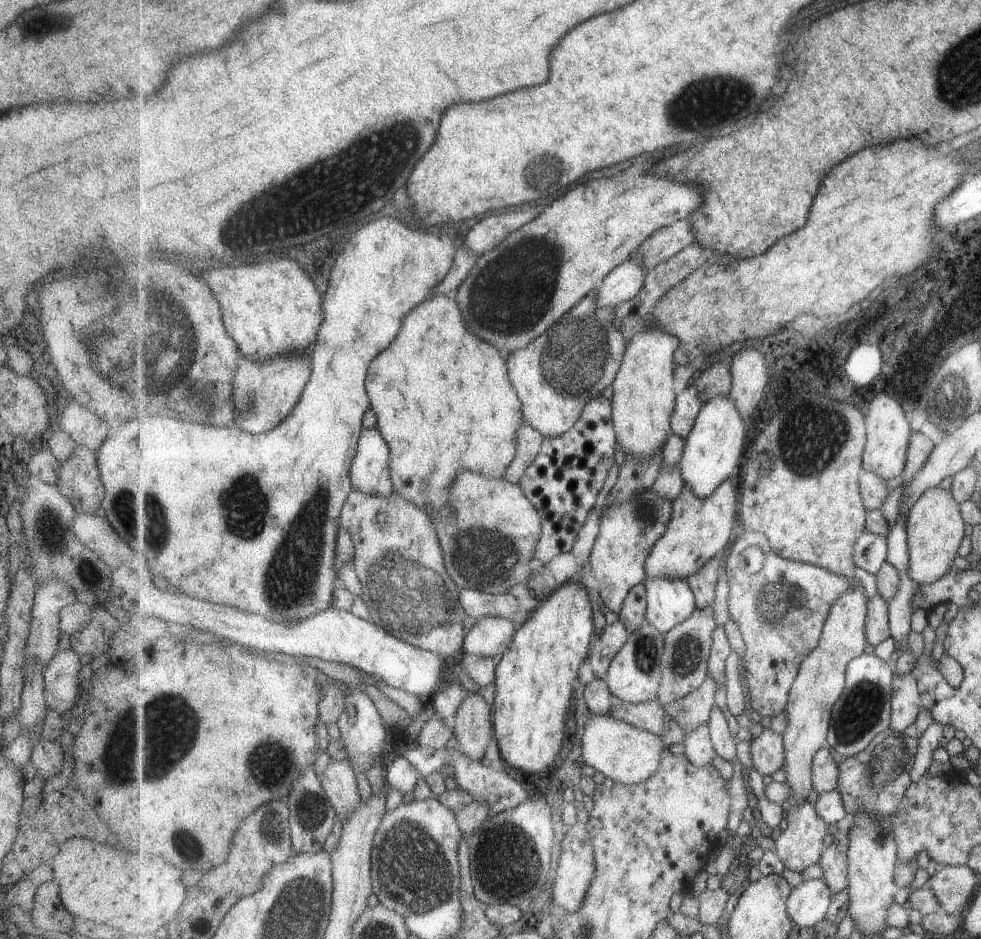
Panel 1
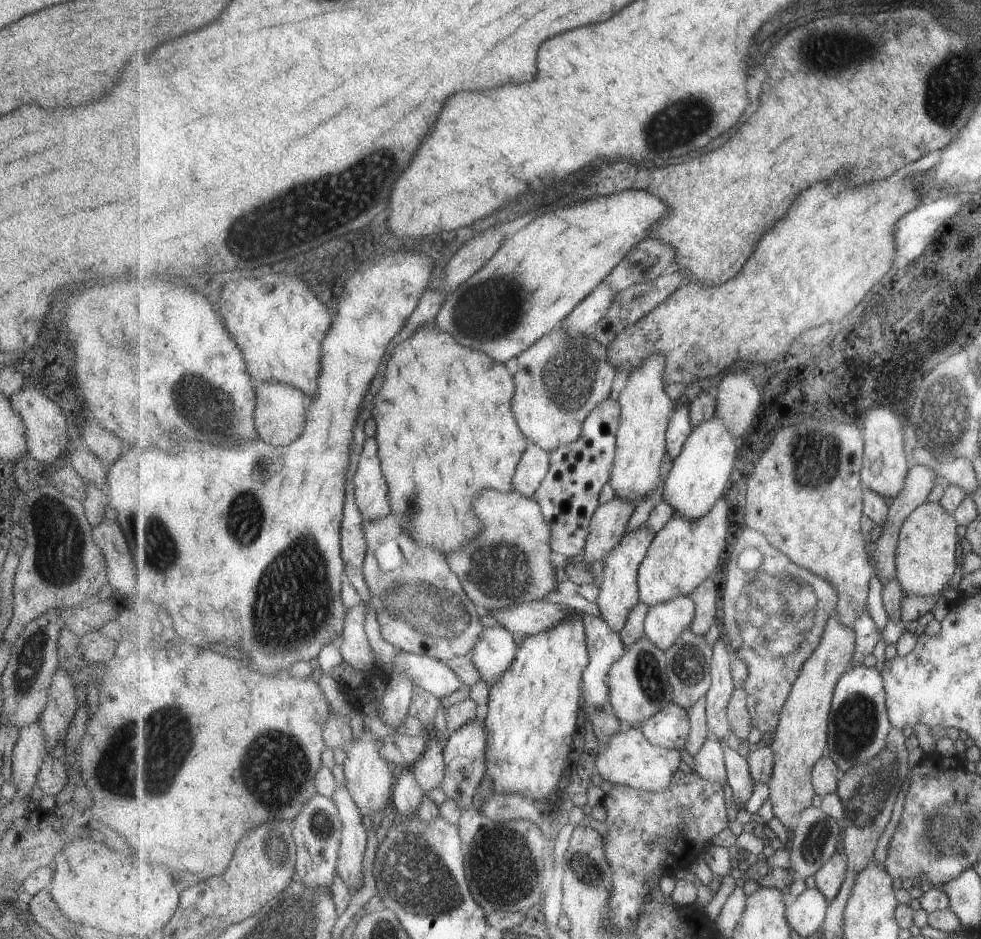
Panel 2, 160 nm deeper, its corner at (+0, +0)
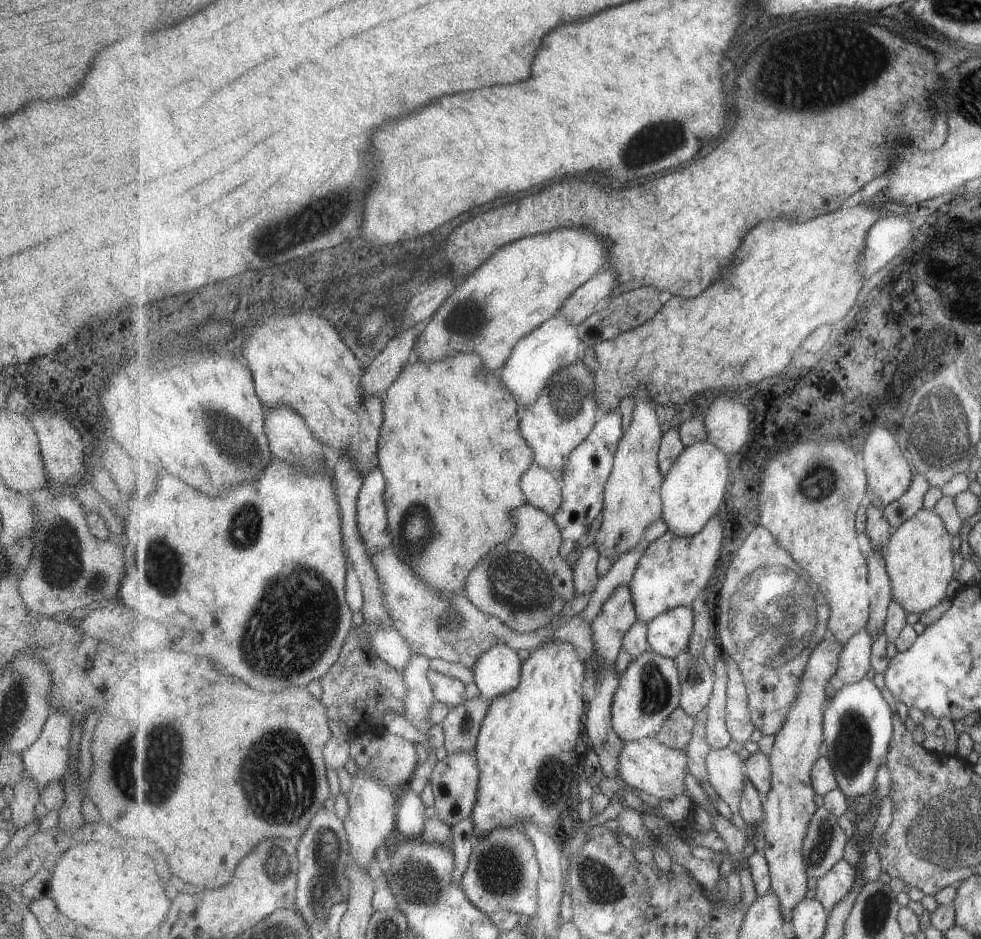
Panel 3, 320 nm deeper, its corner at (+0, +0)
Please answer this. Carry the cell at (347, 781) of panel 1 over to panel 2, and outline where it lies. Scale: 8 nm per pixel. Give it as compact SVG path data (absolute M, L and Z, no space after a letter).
M338 784L331 796L336 802L343 823L342 843L336 868L350 893L363 886L363 856L367 848L367 830L363 825L360 806L353 800L349 788Z

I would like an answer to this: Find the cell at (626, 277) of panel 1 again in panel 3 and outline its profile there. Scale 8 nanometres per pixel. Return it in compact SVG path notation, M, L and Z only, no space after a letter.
M555 315L544 325L517 342L510 359L507 360L500 374L500 380L502 385L511 394L514 394L520 411L533 406L538 401L542 391L548 386L558 370L573 365L581 358L582 355L579 352L581 341L577 325L571 323L570 319L563 315Z

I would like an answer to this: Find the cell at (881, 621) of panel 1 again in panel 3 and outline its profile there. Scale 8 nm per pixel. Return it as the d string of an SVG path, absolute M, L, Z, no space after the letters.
M865 626L844 645L837 672L828 684L829 700L845 685L862 681L867 676L867 672L872 668L874 642Z

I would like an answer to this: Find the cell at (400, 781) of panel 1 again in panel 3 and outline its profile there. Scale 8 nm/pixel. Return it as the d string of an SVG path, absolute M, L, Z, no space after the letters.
M404 788L399 794L397 829L407 839L419 839L425 832L427 806L419 795Z

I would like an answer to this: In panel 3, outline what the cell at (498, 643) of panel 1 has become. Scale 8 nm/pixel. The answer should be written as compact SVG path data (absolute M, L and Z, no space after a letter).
M506 644L492 646L474 666L474 681L487 701L515 690L522 677L519 652Z

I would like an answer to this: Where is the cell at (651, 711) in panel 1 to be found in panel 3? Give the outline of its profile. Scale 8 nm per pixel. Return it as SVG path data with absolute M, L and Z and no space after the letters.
M681 706L671 714L655 737L671 748L686 751L693 738L695 721Z

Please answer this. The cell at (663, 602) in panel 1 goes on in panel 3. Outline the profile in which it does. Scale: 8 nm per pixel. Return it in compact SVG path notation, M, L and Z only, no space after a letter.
M678 606L661 613L648 624L650 649L664 657L676 659L690 647L694 633L694 608Z

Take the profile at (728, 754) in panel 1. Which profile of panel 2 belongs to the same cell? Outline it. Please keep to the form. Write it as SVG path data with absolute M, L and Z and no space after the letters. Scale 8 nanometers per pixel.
M727 748L726 767L728 768L728 782L733 790L733 796L741 803L747 802L755 790L757 780L753 778L748 763L748 758L743 758L739 752L733 748Z

